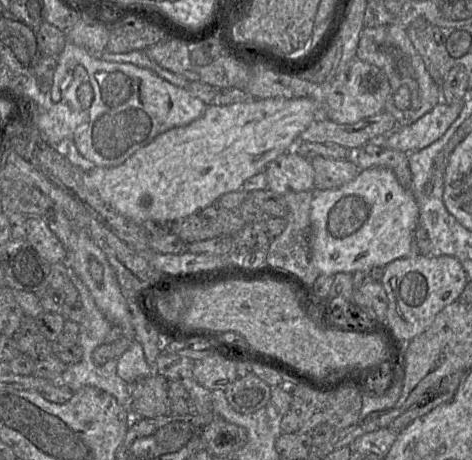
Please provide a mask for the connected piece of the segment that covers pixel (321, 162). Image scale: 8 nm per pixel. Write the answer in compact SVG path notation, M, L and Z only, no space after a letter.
M315 157L310 161L314 169L314 191L338 188L360 173L360 169L347 159Z

